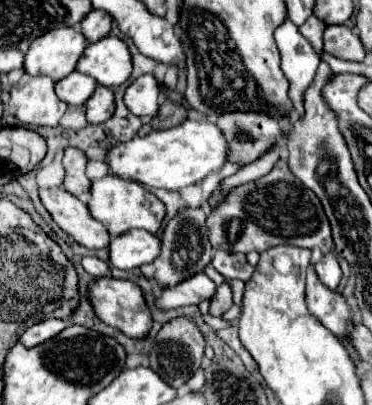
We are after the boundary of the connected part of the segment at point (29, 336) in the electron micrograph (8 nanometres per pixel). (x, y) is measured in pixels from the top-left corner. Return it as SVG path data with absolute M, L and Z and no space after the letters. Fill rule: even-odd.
M50 318L50 320L42 320L34 326L30 326L22 336L20 336L20 342L26 346L26 348L32 348L36 344L42 344L50 338L54 338L56 334L60 334L70 322L68 320L58 320L58 318Z

